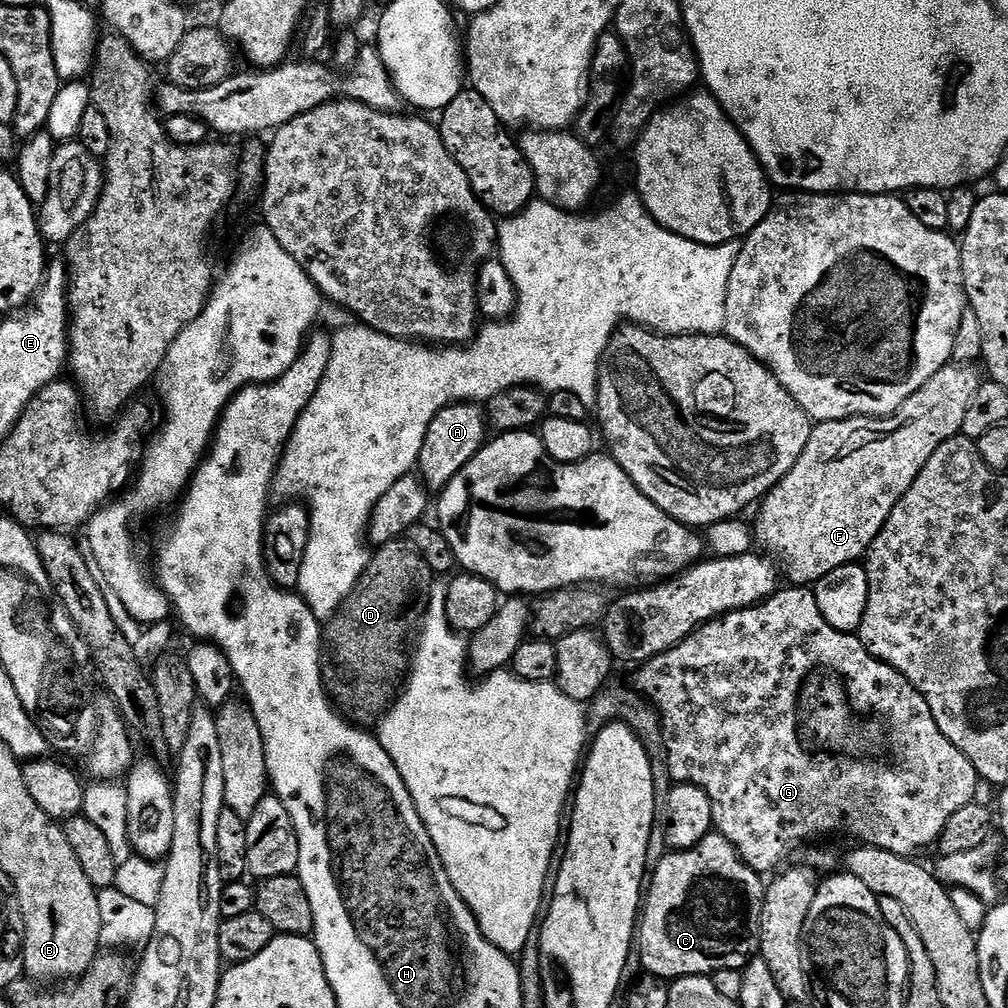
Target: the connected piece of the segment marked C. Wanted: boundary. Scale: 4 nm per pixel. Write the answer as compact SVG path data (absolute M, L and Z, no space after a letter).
M709 834L706 838L702 838L702 842L698 842L698 846L693 848L672 850L667 854L669 856L664 856L657 862L656 869L654 869L655 864L651 869L650 883L647 885L646 895L642 900L642 915L638 920L638 956L640 952L640 964L645 968L646 971L644 972L649 977L657 977L664 982L671 982L681 980L684 976L711 977L722 970L747 968L752 960L757 959L760 950L760 927L762 926L762 906L764 905L766 887L761 873L750 870L750 866L746 866L746 862L738 854L738 850L734 850L734 846L730 842L726 842L726 838L719 834Z

